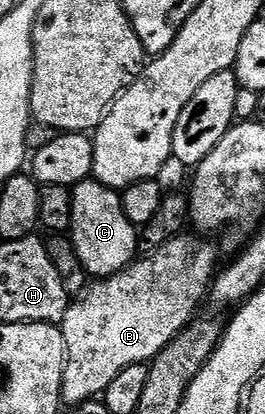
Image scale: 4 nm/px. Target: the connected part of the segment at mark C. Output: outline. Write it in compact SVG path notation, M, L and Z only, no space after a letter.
M95 179L84 180L74 186L71 202L71 237L77 260L90 272L90 277L114 276L134 260L138 259L139 228L123 214L121 192L103 186Z

